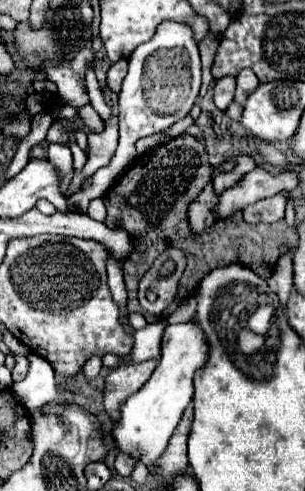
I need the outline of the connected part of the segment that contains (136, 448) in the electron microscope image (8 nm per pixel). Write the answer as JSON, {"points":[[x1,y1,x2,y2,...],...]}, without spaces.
{"points":[[193,323,167,325,161,341,159,365,149,377,149,381,133,393,123,405,121,415,113,421,111,437,121,453,131,455,135,461,153,467,153,463,163,455,171,435,175,433,183,411,193,397,193,373,207,361,207,339,203,331]]}

